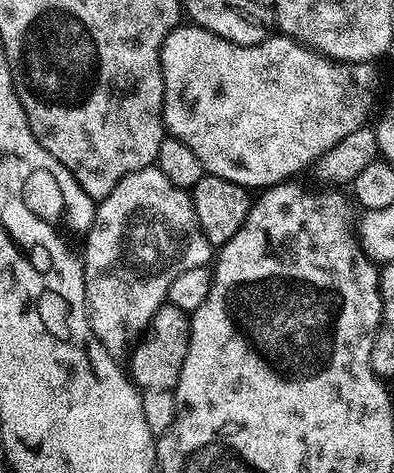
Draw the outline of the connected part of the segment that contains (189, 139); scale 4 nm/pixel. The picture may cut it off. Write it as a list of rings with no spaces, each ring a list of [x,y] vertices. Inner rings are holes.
[[[189,27],[173,28],[168,34],[168,38],[164,38],[162,43],[162,81],[164,82],[162,123],[169,135],[184,142],[184,146],[189,146],[192,154],[196,154],[196,158],[200,158],[203,169],[209,175],[228,178],[228,182],[236,182],[241,188],[247,190],[268,189],[273,184],[289,181],[296,177],[294,175],[297,172],[302,172],[305,168],[307,171],[323,153],[330,150],[332,146],[336,146],[336,142],[340,142],[340,138],[348,138],[348,134],[352,134],[352,130],[363,127],[369,121],[366,119],[370,116],[370,107],[374,104],[374,91],[378,88],[378,72],[374,69],[373,63],[343,64],[335,62],[281,34],[272,34],[259,44],[233,44],[220,38],[216,33],[210,32],[207,28]]]

